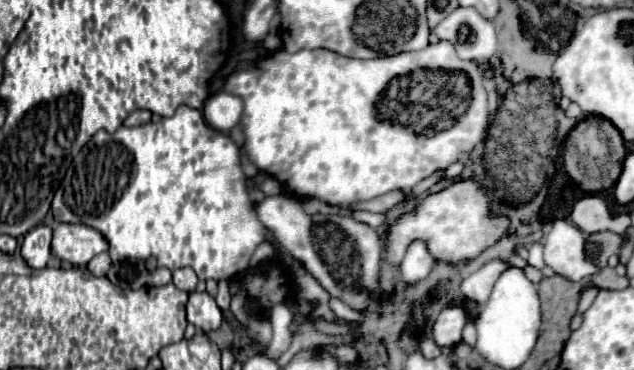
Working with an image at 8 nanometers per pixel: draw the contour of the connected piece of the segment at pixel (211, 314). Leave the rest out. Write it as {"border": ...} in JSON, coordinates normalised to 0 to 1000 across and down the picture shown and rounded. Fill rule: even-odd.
{"border":[[[298,792],[292,846],[295,868],[301,868],[317,895],[336,895],[349,878],[349,835],[330,792]]]}

